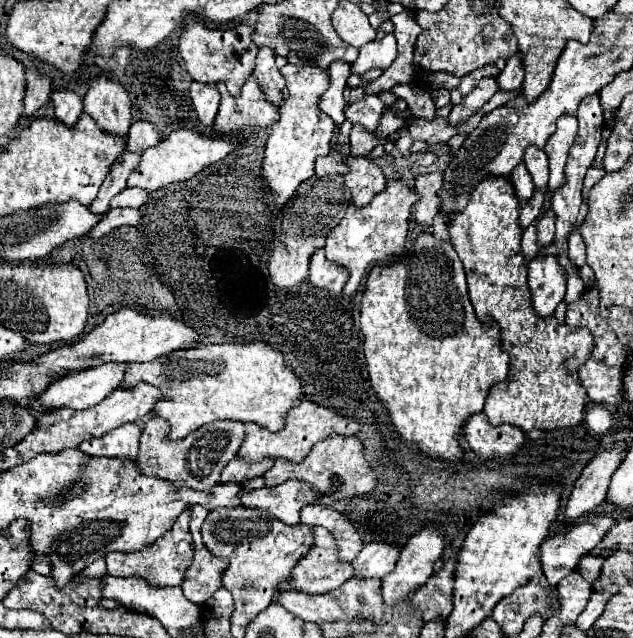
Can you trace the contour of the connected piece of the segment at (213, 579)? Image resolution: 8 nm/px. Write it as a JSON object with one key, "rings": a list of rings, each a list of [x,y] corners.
{"rings":[[[192,506],[190,534],[194,542],[194,558],[188,570],[184,572],[184,580],[182,580],[184,596],[198,606],[204,604],[222,586],[222,574],[226,572],[230,564],[226,558],[220,558],[220,562],[216,562],[214,554],[210,554],[208,548],[204,546],[200,536],[200,526],[204,516],[206,516],[206,510],[202,506]]]}

